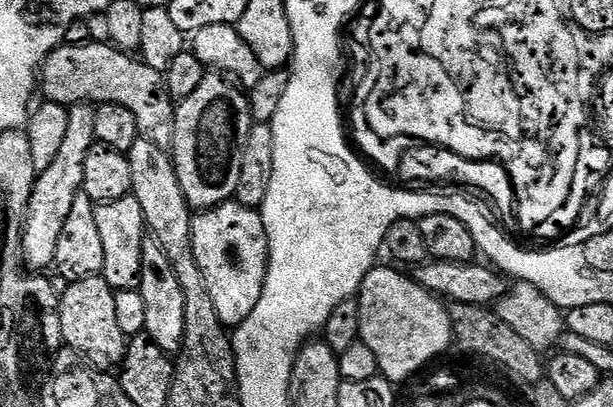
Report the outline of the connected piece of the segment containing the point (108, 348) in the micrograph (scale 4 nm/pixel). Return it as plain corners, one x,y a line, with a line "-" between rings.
100,274
89,276
83,280
75,280
65,285
66,289
61,289
58,302
58,313
60,314
60,330
62,331
62,343
67,348
76,350
94,368
103,370
114,370
121,365
126,357
126,346
128,338
120,330
116,319
116,298
115,289
111,288
108,281

